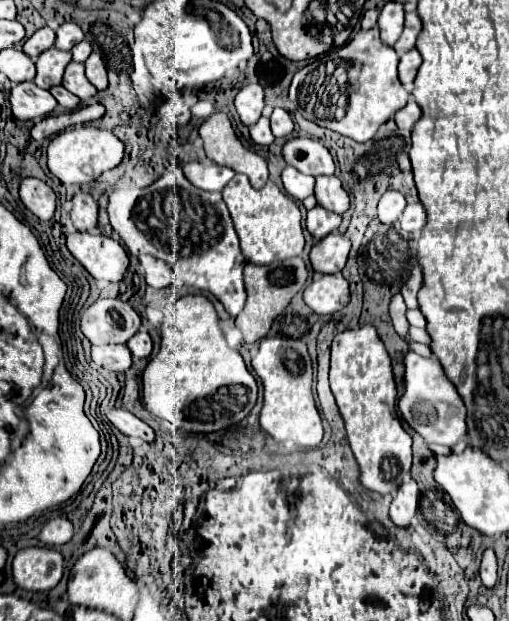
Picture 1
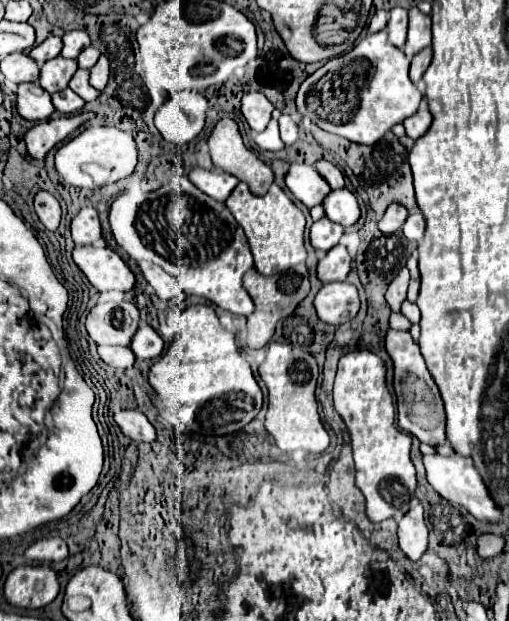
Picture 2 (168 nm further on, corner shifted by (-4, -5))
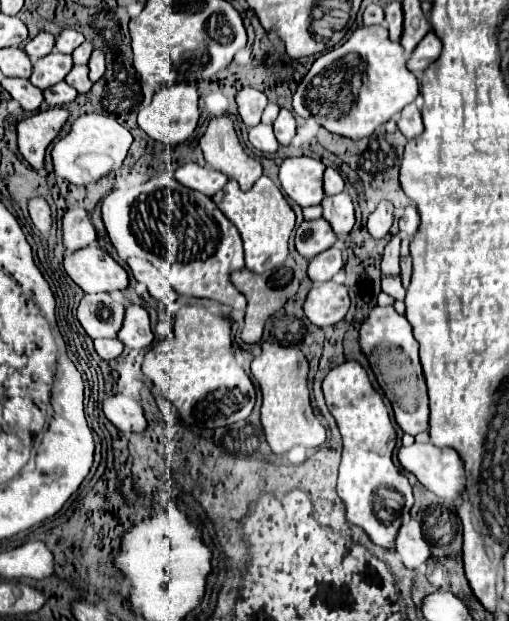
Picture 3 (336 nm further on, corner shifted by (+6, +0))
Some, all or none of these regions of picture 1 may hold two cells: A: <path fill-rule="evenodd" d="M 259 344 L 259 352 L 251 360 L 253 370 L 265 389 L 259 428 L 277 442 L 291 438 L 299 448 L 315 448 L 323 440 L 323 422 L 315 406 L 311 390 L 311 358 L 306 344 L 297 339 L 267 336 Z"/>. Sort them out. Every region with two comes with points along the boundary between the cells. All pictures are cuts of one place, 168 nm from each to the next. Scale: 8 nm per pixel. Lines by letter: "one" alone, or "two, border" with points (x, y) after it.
A: one

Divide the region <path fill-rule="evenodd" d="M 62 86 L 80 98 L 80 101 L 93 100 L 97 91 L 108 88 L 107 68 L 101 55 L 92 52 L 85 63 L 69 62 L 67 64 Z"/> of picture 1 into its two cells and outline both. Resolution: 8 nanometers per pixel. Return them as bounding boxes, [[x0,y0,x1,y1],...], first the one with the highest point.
[[85,52,109,91],[62,61,98,101]]

